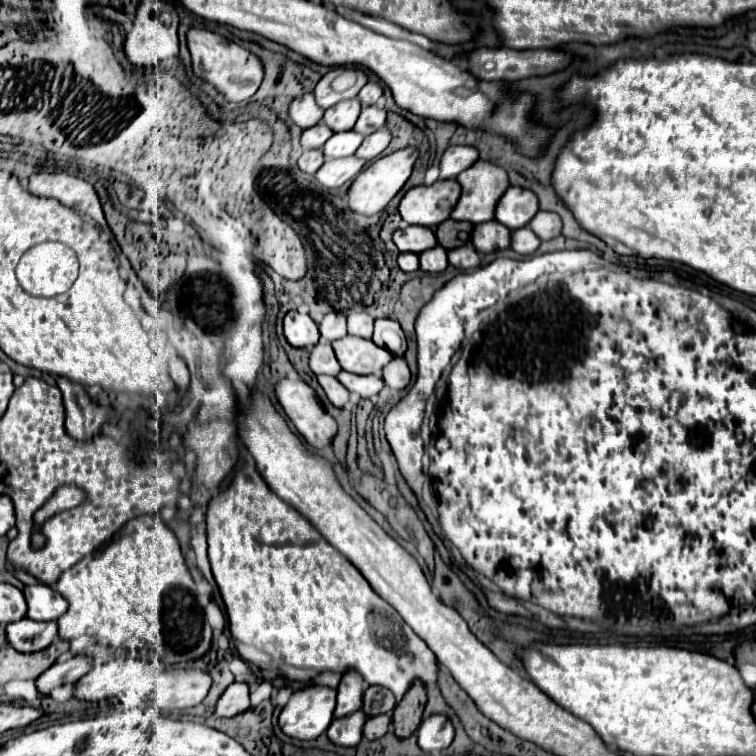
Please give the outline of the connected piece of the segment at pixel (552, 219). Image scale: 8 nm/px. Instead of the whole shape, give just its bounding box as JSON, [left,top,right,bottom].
[528,211,562,241]

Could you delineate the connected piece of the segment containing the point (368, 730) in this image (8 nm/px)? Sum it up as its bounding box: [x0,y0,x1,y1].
[364,713,390,739]

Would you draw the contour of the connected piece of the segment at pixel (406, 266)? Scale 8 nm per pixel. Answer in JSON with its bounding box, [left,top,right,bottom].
[398,253,418,271]

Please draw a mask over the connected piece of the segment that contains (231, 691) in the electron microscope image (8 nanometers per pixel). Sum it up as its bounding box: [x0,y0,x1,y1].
[216,683,250,717]

